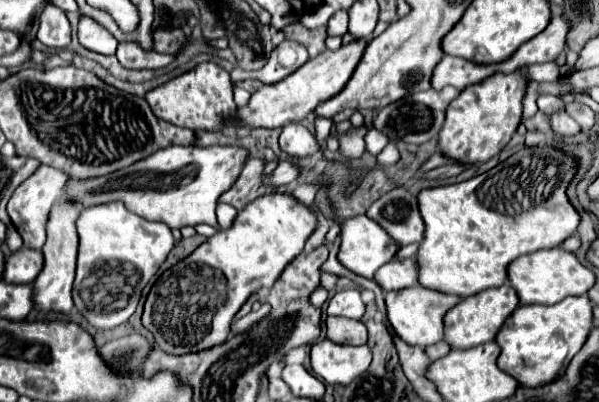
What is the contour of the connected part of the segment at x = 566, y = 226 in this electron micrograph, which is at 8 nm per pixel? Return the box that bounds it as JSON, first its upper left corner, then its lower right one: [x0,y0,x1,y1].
[417,144,581,296]

